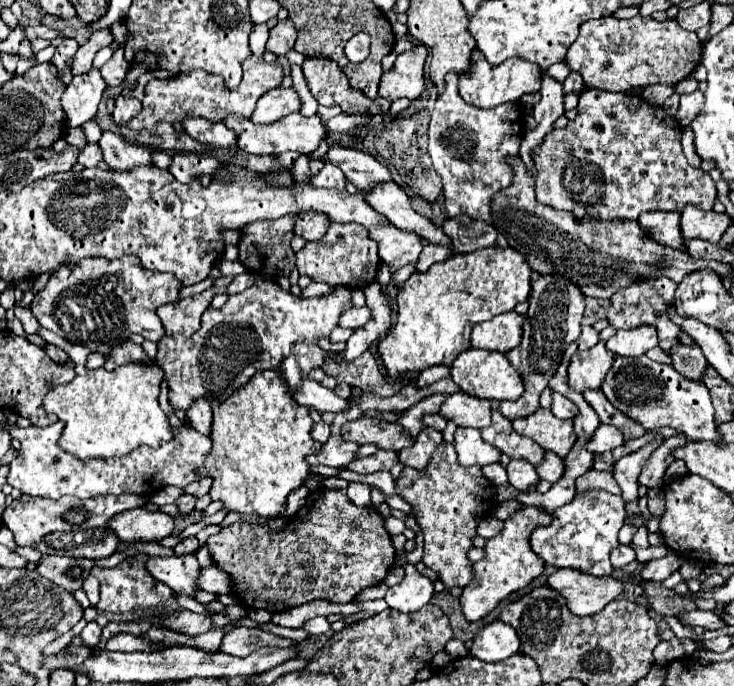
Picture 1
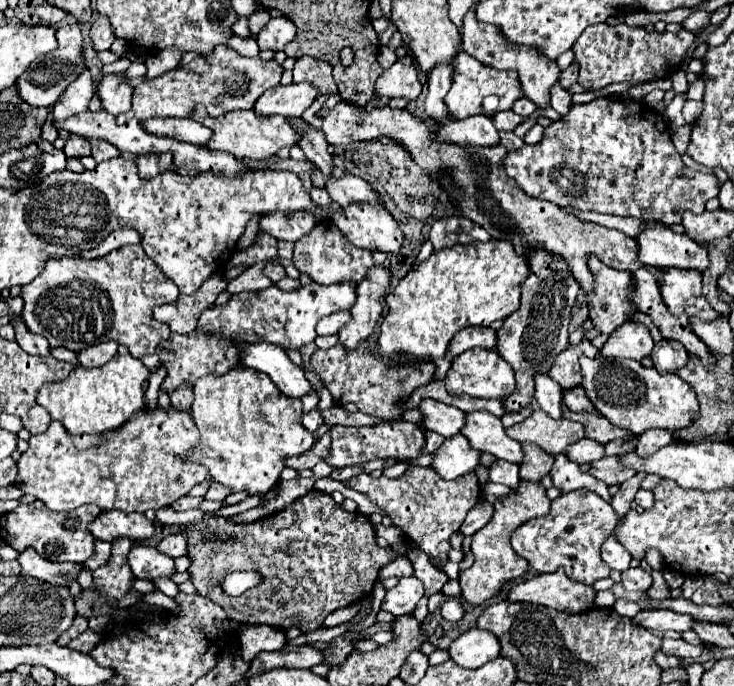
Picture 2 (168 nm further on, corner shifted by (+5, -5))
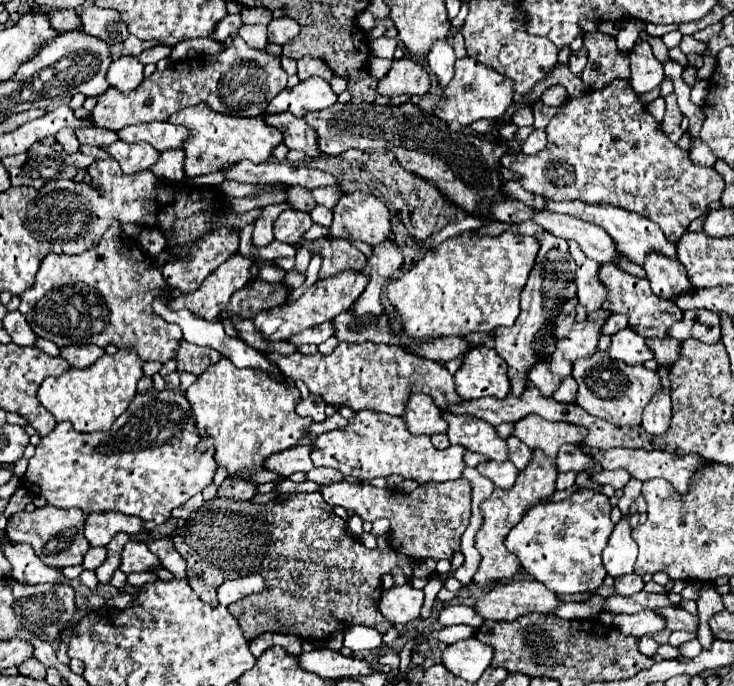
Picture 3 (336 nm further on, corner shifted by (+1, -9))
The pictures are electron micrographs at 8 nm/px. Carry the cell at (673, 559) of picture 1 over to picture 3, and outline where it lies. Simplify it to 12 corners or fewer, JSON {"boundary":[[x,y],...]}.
{"boundary":[[635,573],[615,579],[619,595],[635,595],[645,587]]}

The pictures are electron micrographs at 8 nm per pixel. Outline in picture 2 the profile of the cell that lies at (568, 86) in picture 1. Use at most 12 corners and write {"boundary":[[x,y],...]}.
{"boundary":[[575,61],[561,73],[559,83],[563,89],[577,83]]}

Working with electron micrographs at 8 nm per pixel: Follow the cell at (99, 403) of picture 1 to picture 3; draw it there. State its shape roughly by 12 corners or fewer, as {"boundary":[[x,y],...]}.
{"boundary":[[108,345],[93,367],[47,377],[39,403],[79,433],[109,431],[143,361]]}

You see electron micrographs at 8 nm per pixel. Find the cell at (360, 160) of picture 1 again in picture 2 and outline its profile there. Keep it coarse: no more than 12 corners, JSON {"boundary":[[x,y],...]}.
{"boundary":[[289,119],[301,135],[297,145],[323,175],[333,171],[333,153],[321,129]]}

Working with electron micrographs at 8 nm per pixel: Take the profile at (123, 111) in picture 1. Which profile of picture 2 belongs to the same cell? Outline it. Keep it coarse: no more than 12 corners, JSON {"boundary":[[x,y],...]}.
{"boundary":[[125,73],[105,75],[97,89],[103,109],[113,115],[131,109]]}

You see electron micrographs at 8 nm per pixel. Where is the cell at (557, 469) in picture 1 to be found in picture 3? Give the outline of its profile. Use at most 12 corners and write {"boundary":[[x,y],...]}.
{"boundary":[[509,437],[509,461],[523,471],[533,449],[517,437]]}

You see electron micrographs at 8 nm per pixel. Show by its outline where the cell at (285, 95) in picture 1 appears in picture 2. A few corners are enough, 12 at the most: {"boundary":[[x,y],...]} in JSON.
{"boundary":[[311,83],[277,85],[257,103],[257,115],[301,117],[317,99]]}

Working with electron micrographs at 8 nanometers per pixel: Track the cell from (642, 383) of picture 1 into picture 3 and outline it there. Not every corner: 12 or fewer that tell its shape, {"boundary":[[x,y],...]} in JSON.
{"boundary":[[597,351],[573,363],[577,405],[639,427],[657,371]]}

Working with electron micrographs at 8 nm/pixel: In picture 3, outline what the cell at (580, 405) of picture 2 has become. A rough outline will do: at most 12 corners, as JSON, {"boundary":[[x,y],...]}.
{"boundary":[[563,379],[553,393],[559,403],[577,401],[577,381]]}

